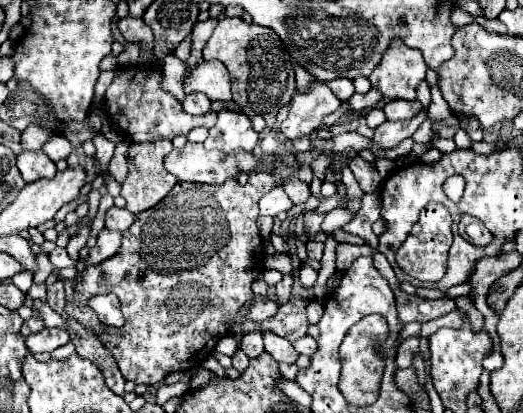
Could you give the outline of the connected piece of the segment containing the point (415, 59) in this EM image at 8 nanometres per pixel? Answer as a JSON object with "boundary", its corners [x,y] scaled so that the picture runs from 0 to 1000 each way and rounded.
{"boundary":[[[759,94],[748,99],[725,157],[706,182],[706,196],[728,215],[736,240],[790,245],[797,235],[797,206],[813,191],[813,172],[816,157],[801,119],[786,119]]]}

